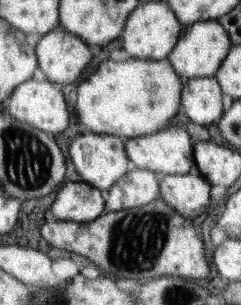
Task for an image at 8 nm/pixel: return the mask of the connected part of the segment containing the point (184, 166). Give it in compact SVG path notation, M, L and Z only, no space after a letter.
M168 126L160 132L128 139L125 142L125 149L128 159L138 169L148 170L157 176L164 175L186 175L195 171L195 153L192 152L192 144L188 132L182 128Z

